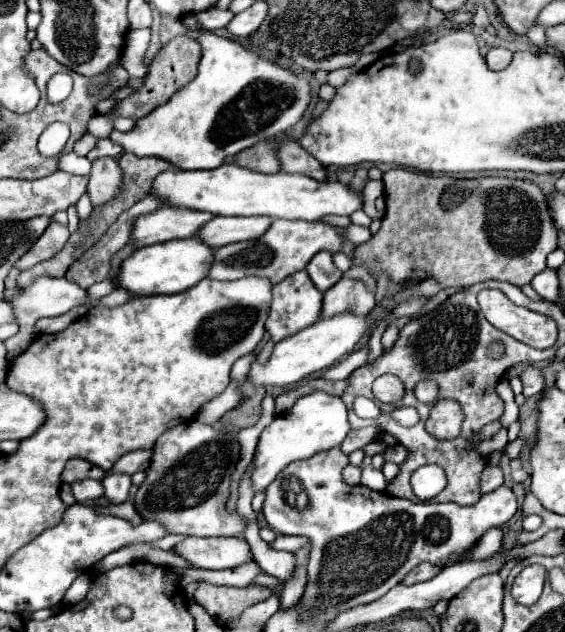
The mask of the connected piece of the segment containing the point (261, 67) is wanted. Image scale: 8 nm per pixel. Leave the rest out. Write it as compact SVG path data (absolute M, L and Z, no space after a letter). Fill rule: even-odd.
M202 33L198 43L202 45L202 61L196 79L180 89L168 103L138 119L132 131L110 133L110 139L126 153L162 157L178 169L212 169L220 167L224 157L284 133L304 115L310 103L306 75L296 75L276 63L260 59L226 37Z

